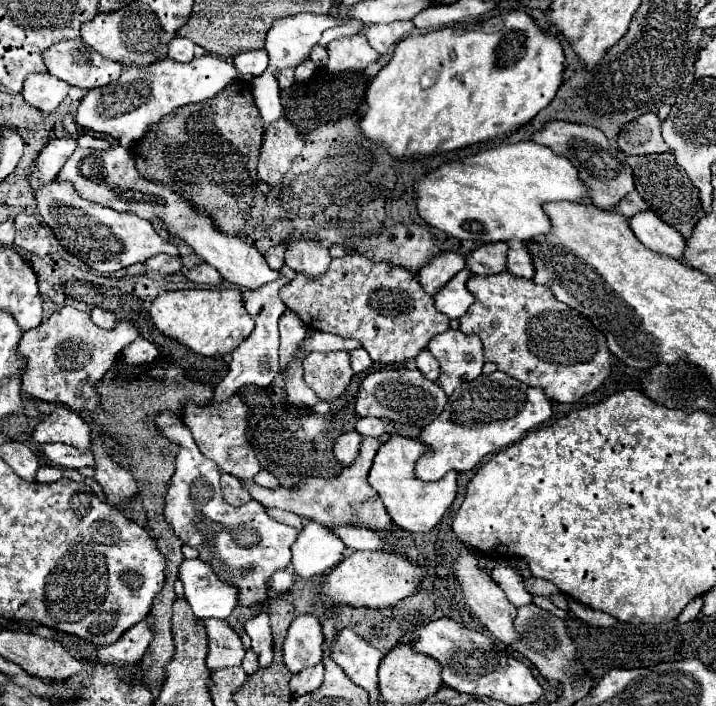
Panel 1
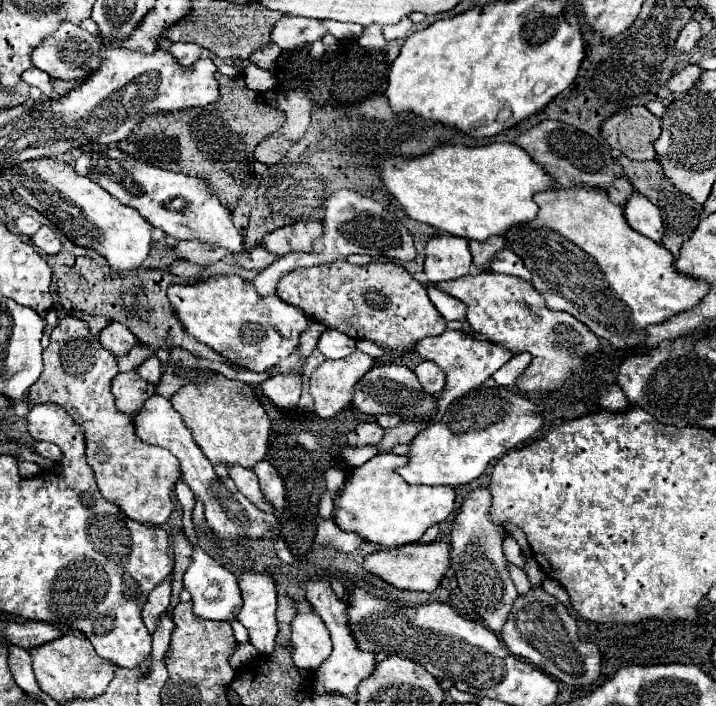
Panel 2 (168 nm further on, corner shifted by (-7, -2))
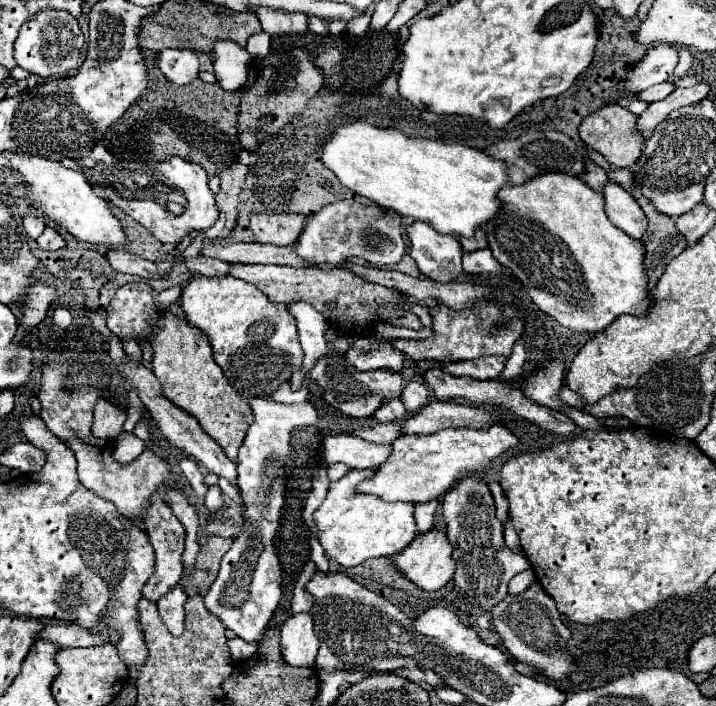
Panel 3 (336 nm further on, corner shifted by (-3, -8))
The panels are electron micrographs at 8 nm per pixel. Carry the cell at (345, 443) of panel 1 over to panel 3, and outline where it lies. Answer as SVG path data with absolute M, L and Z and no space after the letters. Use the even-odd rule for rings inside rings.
M377 424L373 428L355 430L353 434L367 442L373 442L373 444L391 444L395 438L401 436L401 428L399 428L399 424Z

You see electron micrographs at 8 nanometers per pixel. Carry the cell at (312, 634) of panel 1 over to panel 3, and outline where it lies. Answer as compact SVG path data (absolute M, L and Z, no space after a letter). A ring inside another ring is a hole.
M293 614L281 626L281 654L289 666L315 666L319 638L311 614Z

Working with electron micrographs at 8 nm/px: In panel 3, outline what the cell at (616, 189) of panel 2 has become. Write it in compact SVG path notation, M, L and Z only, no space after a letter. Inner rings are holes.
M589 164L585 170L585 182L595 190L595 192L603 192L603 186L607 186L609 178L605 174L603 168L599 168L597 164Z

